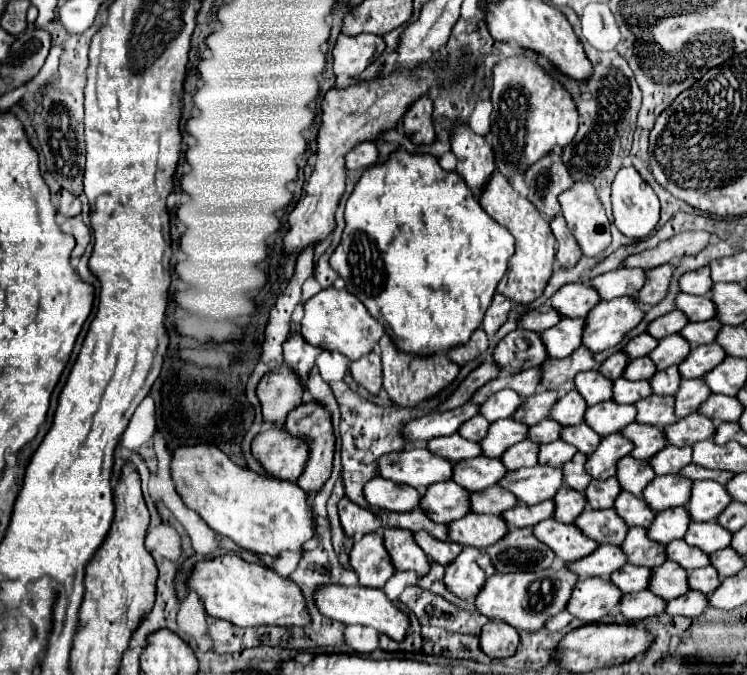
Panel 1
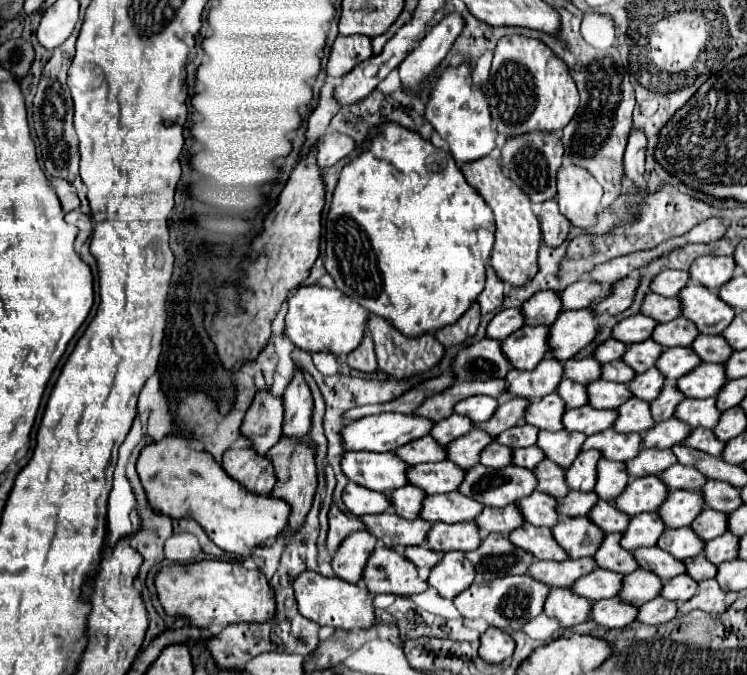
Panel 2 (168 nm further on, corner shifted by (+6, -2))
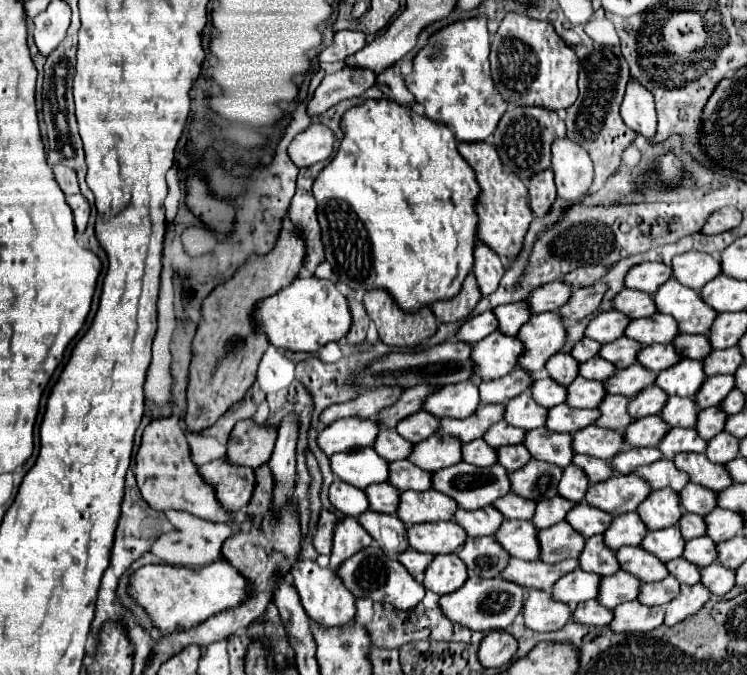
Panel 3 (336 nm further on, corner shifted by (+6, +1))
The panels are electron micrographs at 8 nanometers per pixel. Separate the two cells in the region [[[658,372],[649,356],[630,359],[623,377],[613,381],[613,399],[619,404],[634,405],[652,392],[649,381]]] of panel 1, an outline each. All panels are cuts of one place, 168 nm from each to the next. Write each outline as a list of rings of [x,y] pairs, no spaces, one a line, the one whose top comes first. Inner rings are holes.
[[[643,356],[641,358],[630,359],[627,369],[623,371],[623,378],[631,381],[651,381],[656,372],[658,371],[653,360],[649,356]]]
[[[618,378],[613,381],[613,399],[619,404],[634,405],[641,399],[654,394],[649,381],[631,381],[627,378]]]

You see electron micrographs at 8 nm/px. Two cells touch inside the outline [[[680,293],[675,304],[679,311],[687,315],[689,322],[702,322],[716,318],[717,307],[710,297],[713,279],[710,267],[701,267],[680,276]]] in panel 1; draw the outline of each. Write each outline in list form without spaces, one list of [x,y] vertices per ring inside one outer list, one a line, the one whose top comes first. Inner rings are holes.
[[[701,267],[693,272],[689,271],[680,276],[680,292],[693,295],[710,295],[713,279],[711,278],[710,267]]]
[[[680,292],[675,304],[679,311],[687,315],[689,322],[702,322],[716,318],[717,307],[710,295],[693,295]]]

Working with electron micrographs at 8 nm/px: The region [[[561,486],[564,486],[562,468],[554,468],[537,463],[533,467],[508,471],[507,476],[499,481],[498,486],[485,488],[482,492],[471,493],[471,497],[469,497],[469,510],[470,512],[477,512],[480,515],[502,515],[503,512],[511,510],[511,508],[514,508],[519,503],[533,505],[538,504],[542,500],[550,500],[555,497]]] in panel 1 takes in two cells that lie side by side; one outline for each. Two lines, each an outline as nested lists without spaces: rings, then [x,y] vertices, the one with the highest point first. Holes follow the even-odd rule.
[[[537,463],[533,467],[508,471],[499,485],[515,495],[520,503],[538,504],[555,497],[559,488],[564,486],[563,469]]]
[[[498,485],[471,493],[469,510],[480,515],[502,515],[519,503],[520,500],[515,495]]]

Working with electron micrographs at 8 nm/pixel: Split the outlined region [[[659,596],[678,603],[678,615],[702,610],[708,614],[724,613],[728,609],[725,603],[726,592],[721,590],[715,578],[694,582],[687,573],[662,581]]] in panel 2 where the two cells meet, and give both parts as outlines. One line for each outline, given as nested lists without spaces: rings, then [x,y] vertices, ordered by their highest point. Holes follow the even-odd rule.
[[[686,573],[662,581],[659,596],[667,600],[672,600],[675,603],[683,603],[688,598],[692,598],[696,590],[698,590],[698,583],[694,582],[693,578]]]
[[[715,578],[698,582],[698,590],[696,590],[695,595],[683,603],[678,603],[678,615],[689,614],[697,609],[708,614],[721,615],[725,609],[728,609],[725,596],[726,592],[721,590]]]

